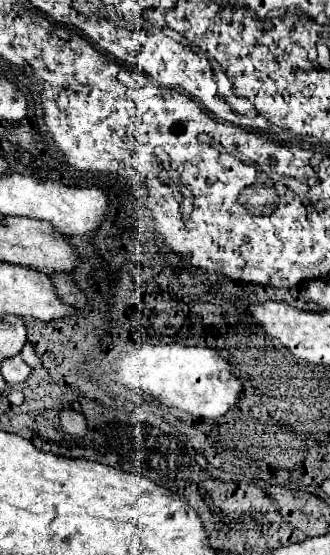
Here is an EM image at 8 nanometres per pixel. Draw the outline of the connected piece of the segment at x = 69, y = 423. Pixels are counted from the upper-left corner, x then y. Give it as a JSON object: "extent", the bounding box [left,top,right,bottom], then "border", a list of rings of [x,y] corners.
{"extent":[60,407,86,435],"border":[[[62,407],[60,409],[60,423],[62,423],[62,429],[70,435],[84,435],[86,433],[86,419],[74,409]]]}

